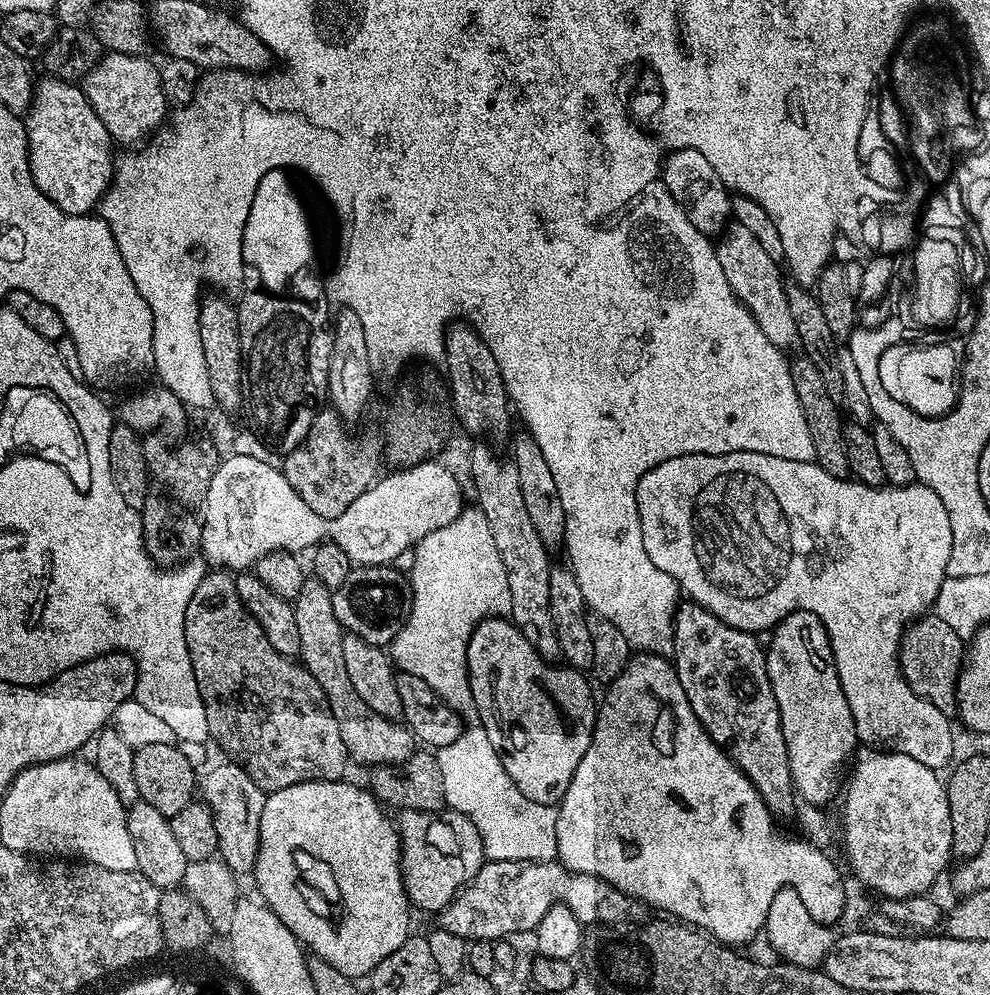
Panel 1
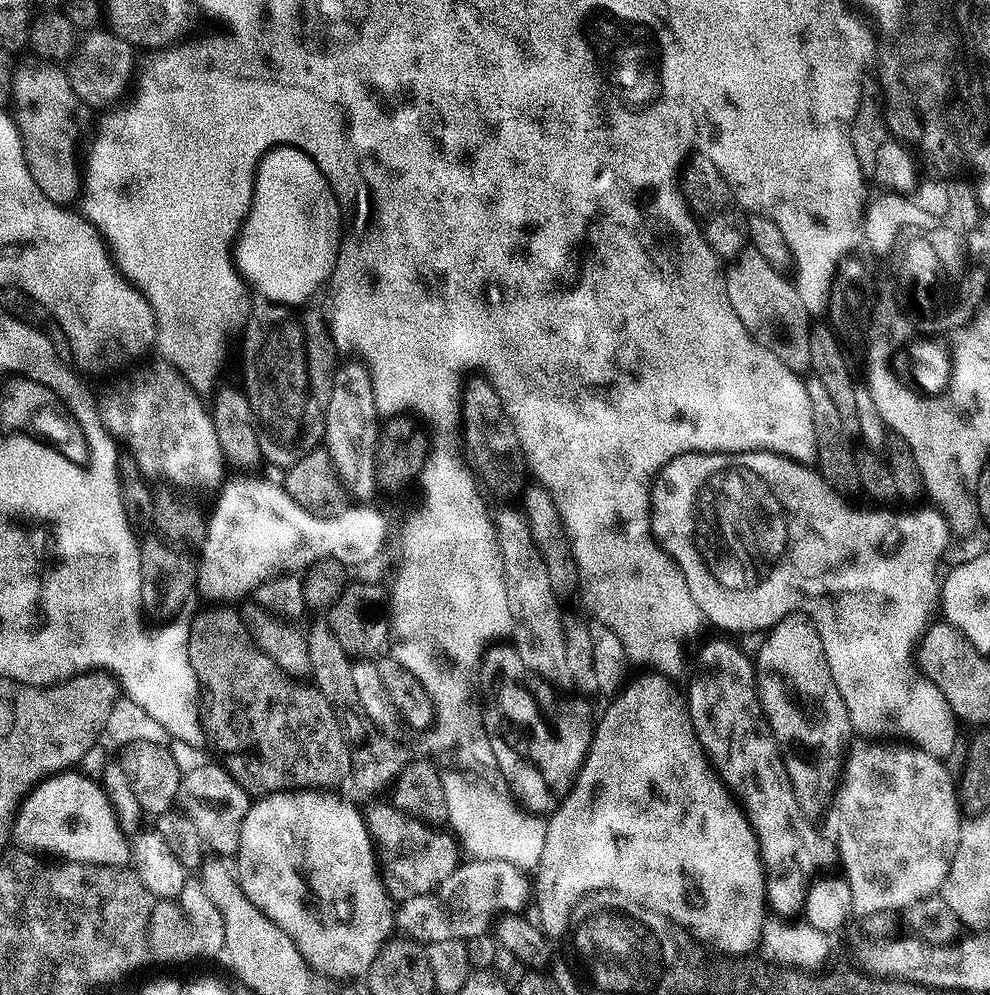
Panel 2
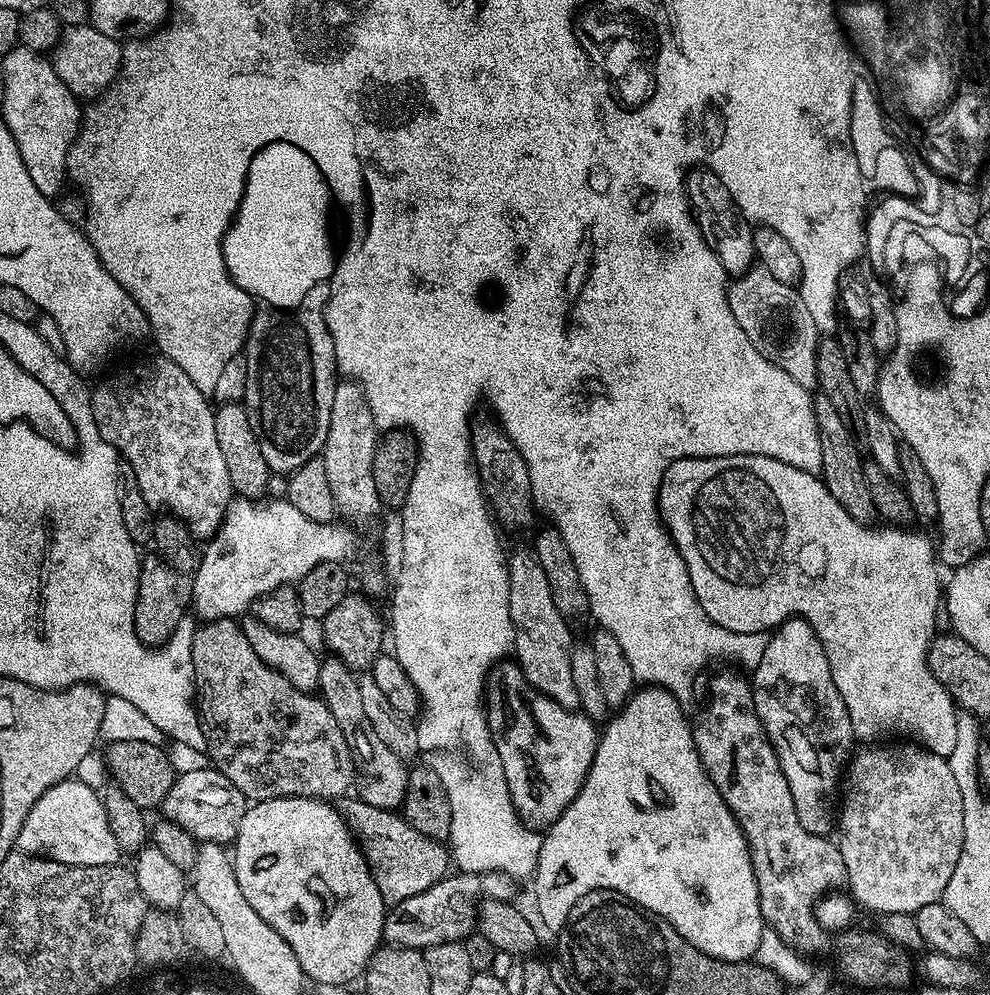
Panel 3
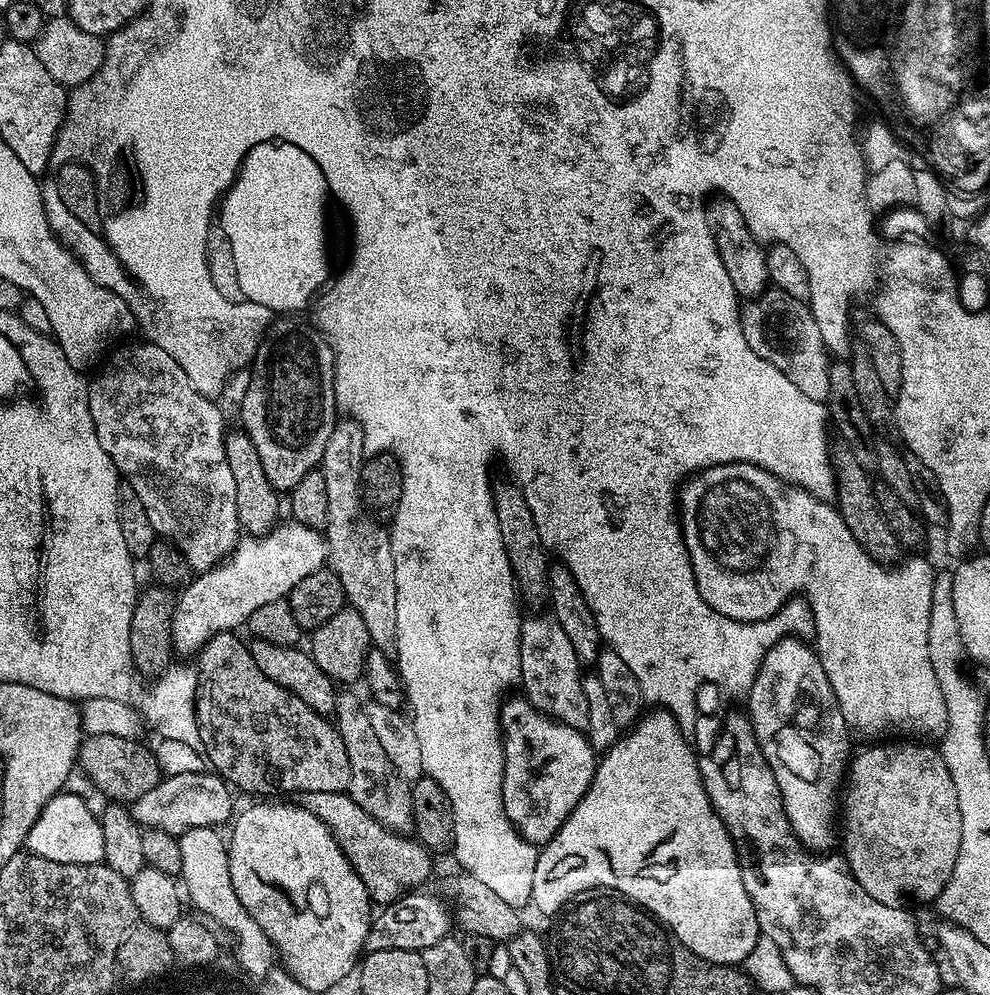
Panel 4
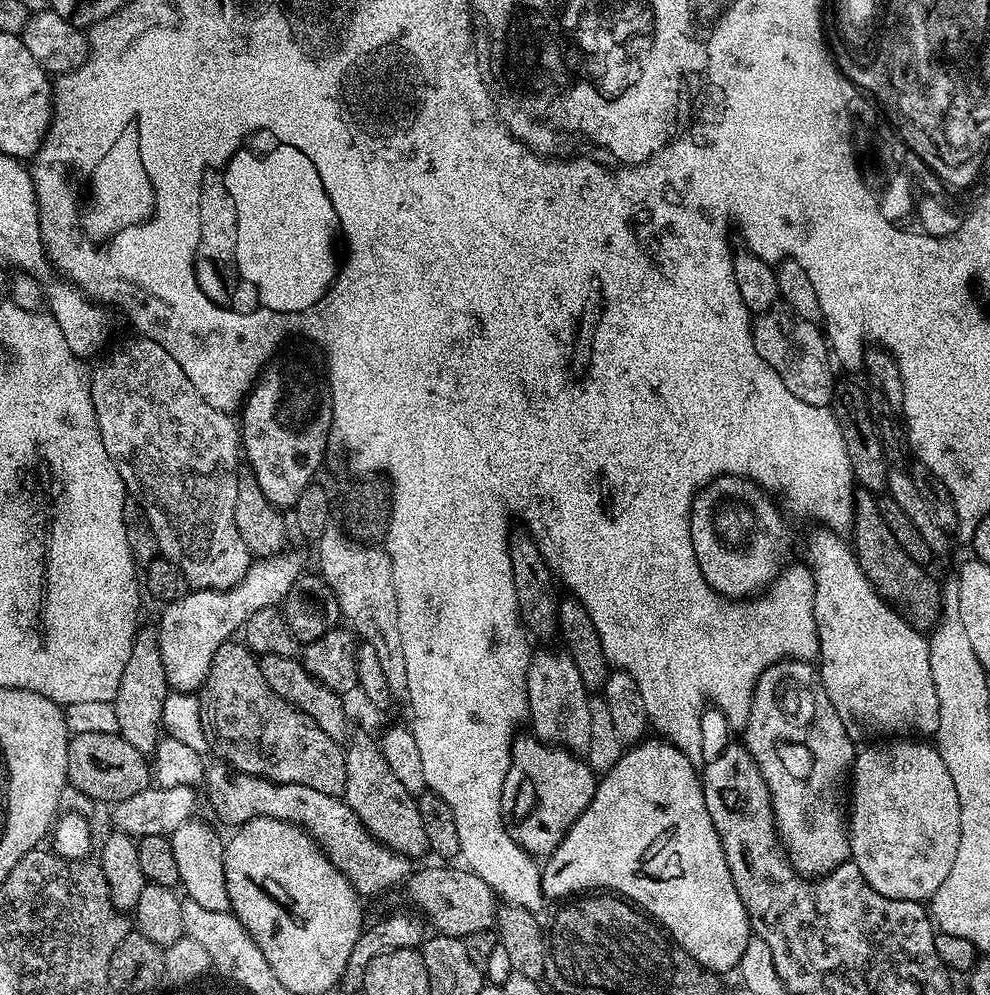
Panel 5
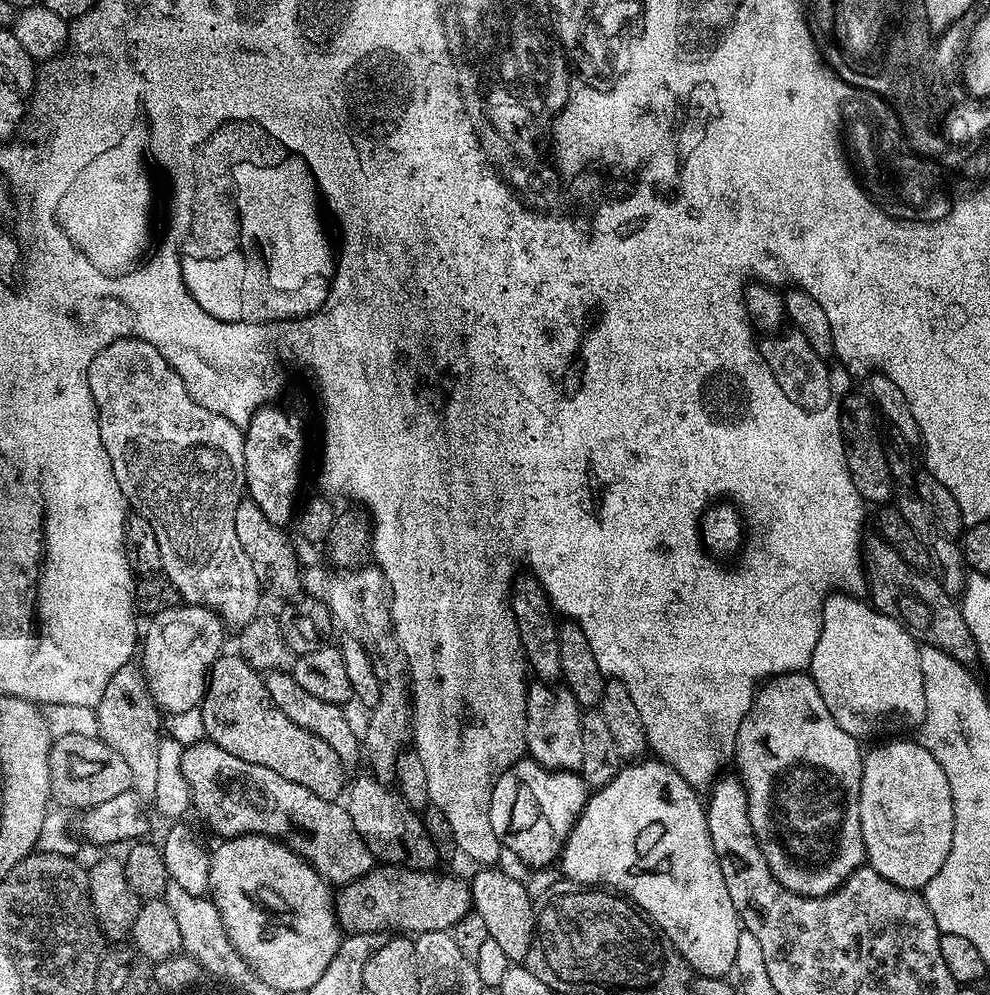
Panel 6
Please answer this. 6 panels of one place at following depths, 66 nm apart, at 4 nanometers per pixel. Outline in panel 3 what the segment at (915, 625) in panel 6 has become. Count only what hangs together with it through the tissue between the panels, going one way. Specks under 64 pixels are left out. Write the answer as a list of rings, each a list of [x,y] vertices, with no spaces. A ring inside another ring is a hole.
[[[820,394],[813,399],[812,409],[816,419],[816,429],[818,430],[818,442],[822,450],[822,466],[819,470],[819,477],[834,494],[834,499],[838,501],[838,506],[850,514],[850,518],[855,520],[871,521],[876,516],[874,502],[870,502],[870,490],[866,490],[866,478],[864,477],[865,461],[860,460],[860,452],[856,449],[856,444],[852,441],[852,432],[849,421],[834,410],[830,403],[830,398]]]

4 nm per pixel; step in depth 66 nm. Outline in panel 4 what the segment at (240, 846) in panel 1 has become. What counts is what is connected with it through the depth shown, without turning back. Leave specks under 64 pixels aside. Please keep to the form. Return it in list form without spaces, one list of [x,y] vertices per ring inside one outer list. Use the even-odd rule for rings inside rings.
[[[215,771],[208,772],[176,772],[173,776],[165,775],[154,786],[154,790],[144,794],[142,798],[131,801],[130,811],[140,827],[161,828],[166,834],[179,838],[186,830],[195,828],[216,828],[220,824],[227,825],[233,819],[233,789],[224,777],[217,776]]]

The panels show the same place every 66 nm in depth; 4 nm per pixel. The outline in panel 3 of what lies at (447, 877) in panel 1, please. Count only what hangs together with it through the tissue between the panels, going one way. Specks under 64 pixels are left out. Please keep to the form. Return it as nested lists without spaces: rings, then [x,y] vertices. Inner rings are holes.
[[[359,798],[348,799],[339,801],[339,811],[348,821],[364,853],[385,905],[391,906],[406,898],[414,898],[414,894],[430,890],[449,875],[450,852],[441,841],[426,838],[426,834],[414,830],[414,826],[410,826],[399,811],[370,806]]]

